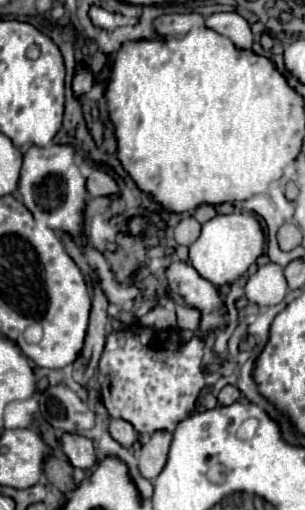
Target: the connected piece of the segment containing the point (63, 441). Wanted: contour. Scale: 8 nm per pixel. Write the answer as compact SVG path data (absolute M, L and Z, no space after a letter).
M62 433L60 437L60 445L64 455L70 459L70 463L78 469L92 469L96 463L96 455L94 455L94 443L84 437L84 435L76 435L76 433Z

